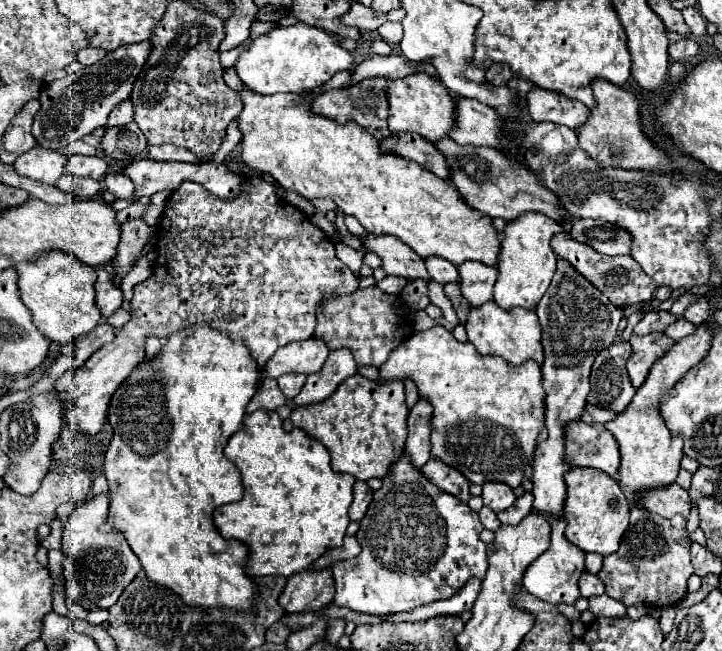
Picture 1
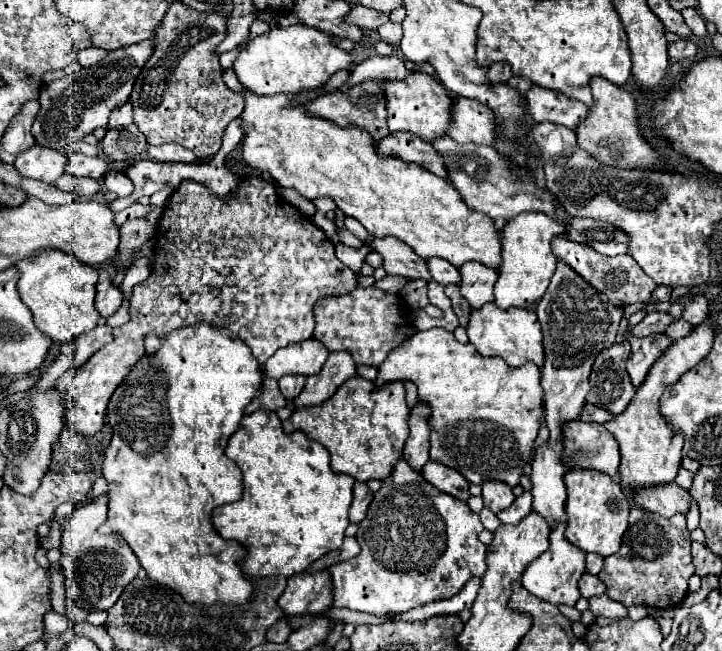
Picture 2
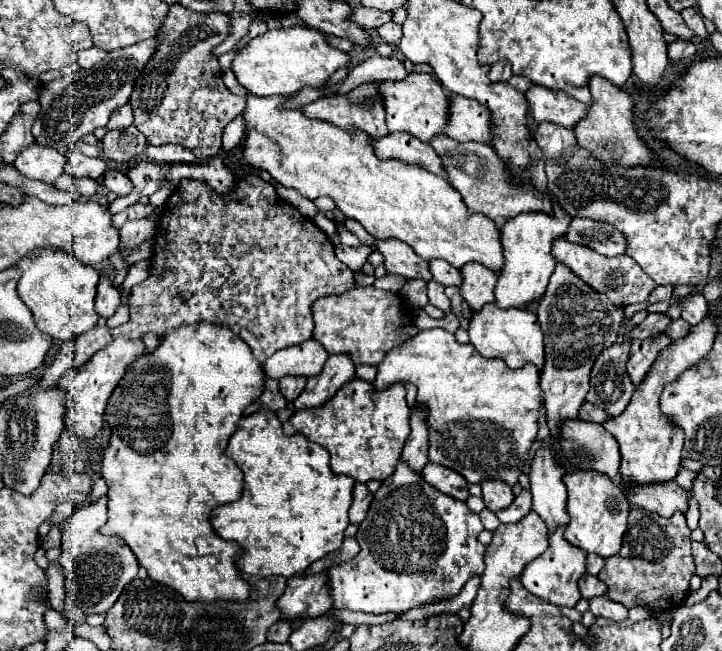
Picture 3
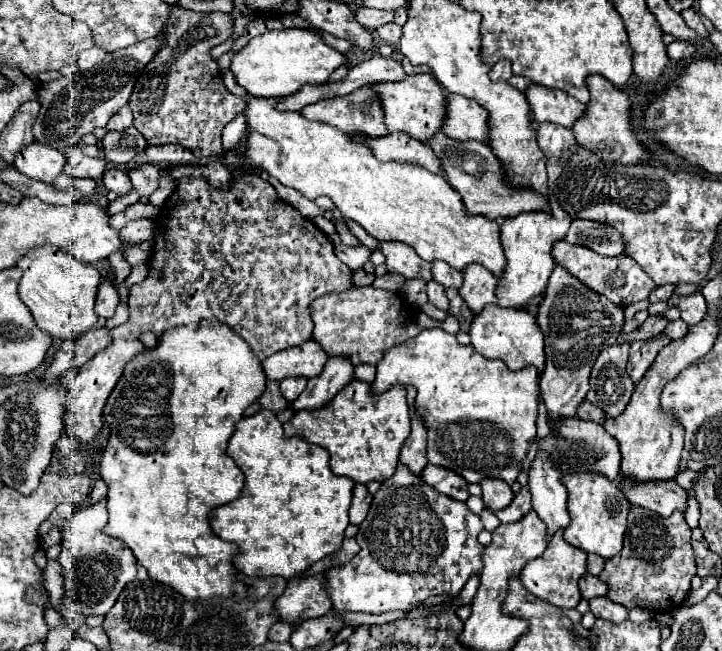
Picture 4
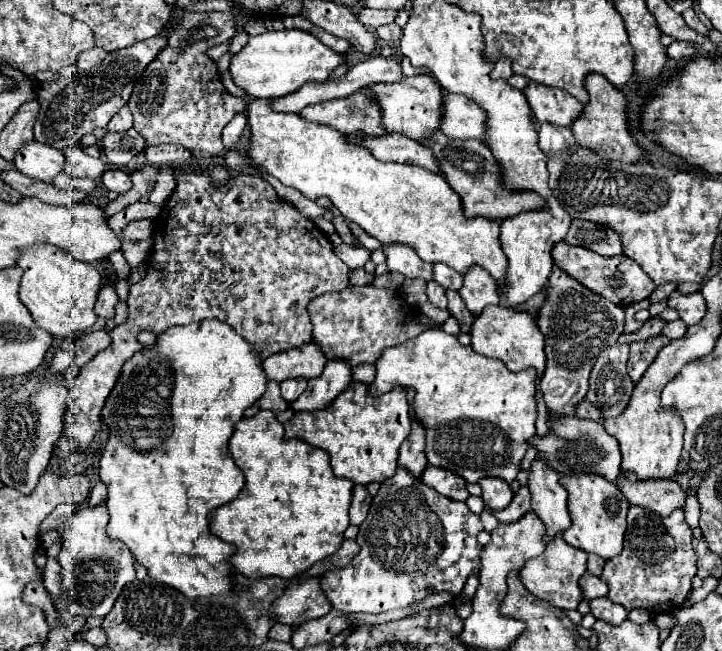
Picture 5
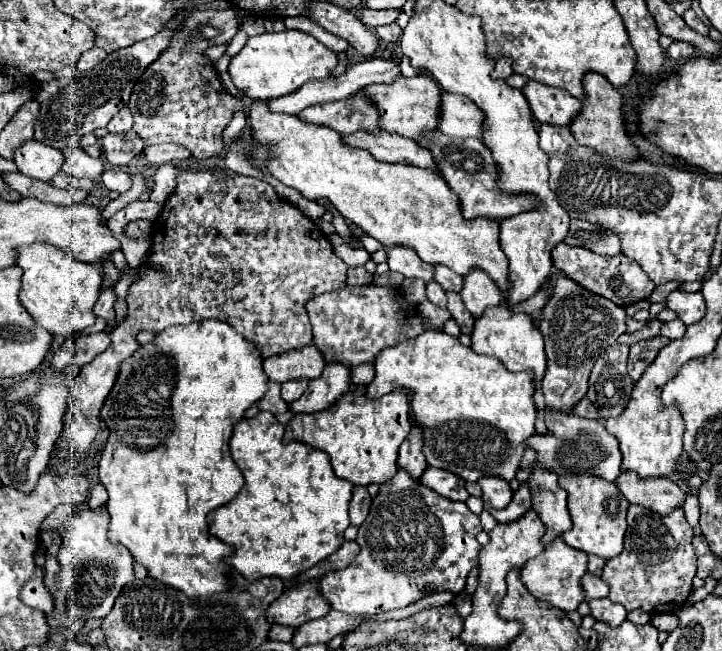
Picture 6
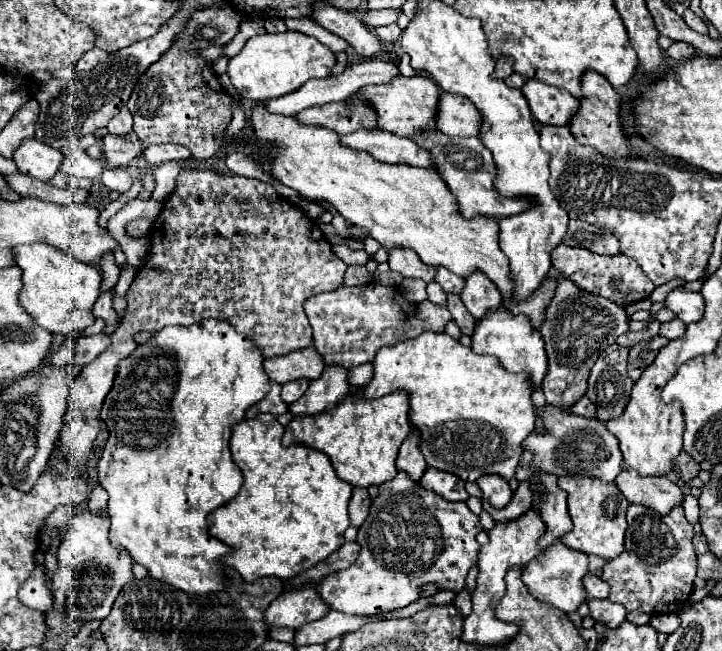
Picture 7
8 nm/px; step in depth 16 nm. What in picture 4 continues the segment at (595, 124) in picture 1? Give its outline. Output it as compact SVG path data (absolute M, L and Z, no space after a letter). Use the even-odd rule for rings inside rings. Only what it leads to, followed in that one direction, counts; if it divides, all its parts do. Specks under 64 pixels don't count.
M598 74L588 76L586 88L590 92L590 102L586 106L584 116L578 118L576 124L572 126L576 142L582 148L596 152L596 156L602 154L604 162L622 162L622 164L646 162L648 152L634 138L634 132L630 126L630 112L628 112L630 100L628 100L628 96L624 92L620 92L616 86L612 86L604 76L598 76Z

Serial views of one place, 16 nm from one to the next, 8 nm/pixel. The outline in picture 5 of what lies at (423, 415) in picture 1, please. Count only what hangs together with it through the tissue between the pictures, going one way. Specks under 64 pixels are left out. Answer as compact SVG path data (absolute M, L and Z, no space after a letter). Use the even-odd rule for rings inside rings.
M412 420L412 432L400 446L400 456L398 456L398 466L406 468L414 478L420 478L428 462L424 460L424 428Z

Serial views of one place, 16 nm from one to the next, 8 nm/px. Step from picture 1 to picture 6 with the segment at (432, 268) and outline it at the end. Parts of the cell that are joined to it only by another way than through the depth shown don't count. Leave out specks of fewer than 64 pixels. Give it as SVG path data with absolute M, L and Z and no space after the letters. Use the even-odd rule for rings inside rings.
M436 266L436 278L434 278L446 292L460 292L464 286L464 278L456 276L450 268L446 266Z

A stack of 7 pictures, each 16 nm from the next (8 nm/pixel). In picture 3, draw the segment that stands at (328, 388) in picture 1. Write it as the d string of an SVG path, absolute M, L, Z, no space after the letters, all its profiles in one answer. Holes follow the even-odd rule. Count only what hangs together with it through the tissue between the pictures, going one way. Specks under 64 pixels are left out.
M330 356L320 376L308 378L304 392L292 402L292 406L296 410L318 408L326 404L352 378L354 378L354 364L348 360L348 356Z

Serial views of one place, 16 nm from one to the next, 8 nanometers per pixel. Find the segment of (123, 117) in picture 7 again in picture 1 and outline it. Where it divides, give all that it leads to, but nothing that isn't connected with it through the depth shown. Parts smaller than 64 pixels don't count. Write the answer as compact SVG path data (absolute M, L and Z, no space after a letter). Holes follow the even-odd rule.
M126 100L124 104L120 104L120 108L112 110L112 116L108 118L108 126L110 128L122 128L124 124L130 124L132 122L132 114L134 114L132 102Z

